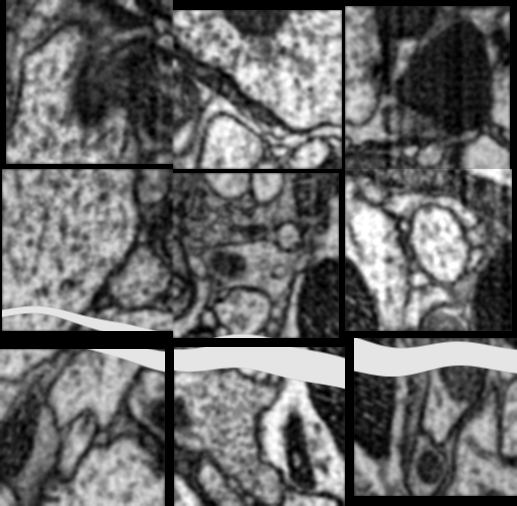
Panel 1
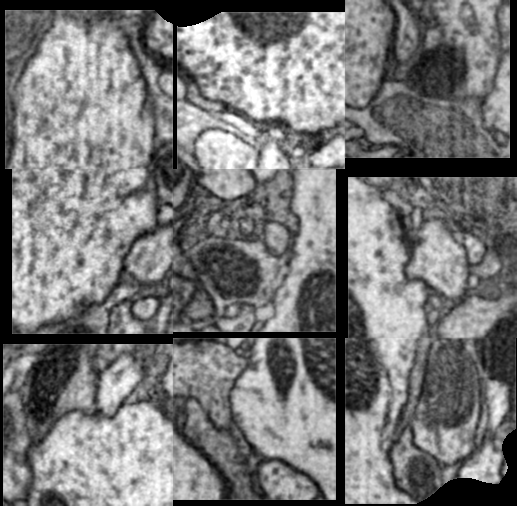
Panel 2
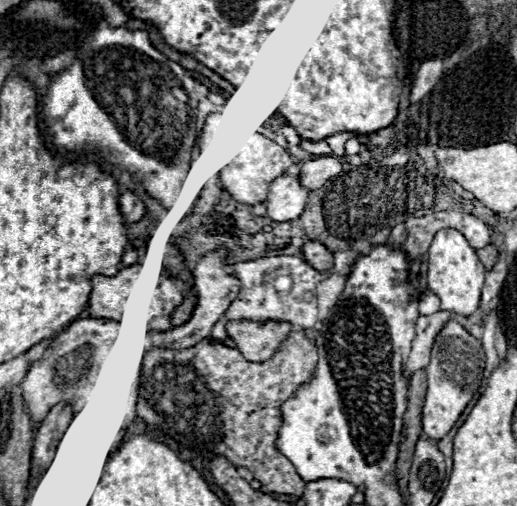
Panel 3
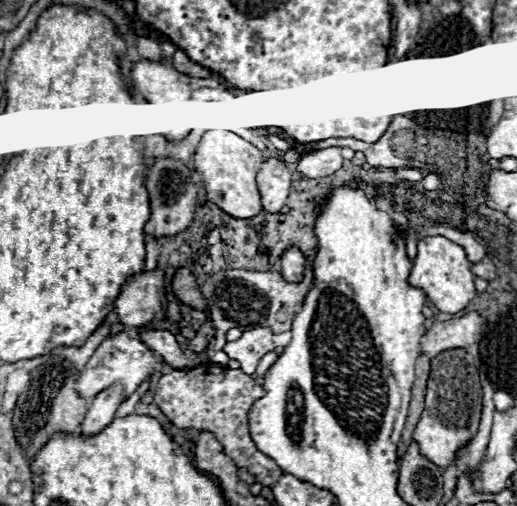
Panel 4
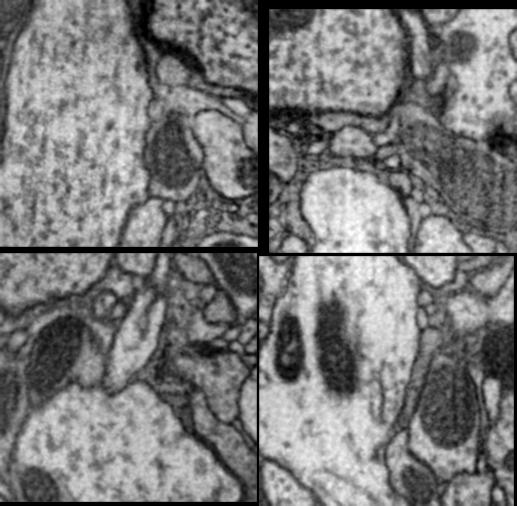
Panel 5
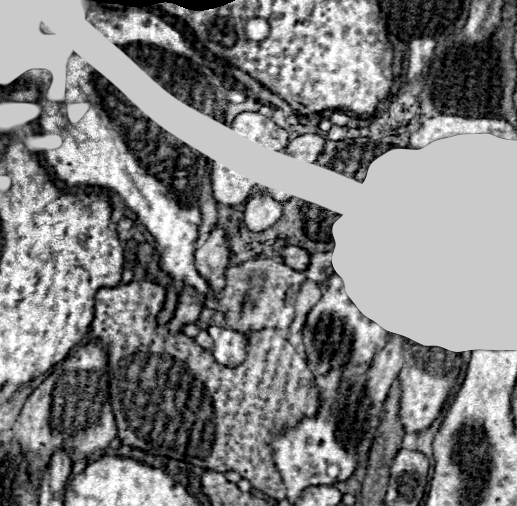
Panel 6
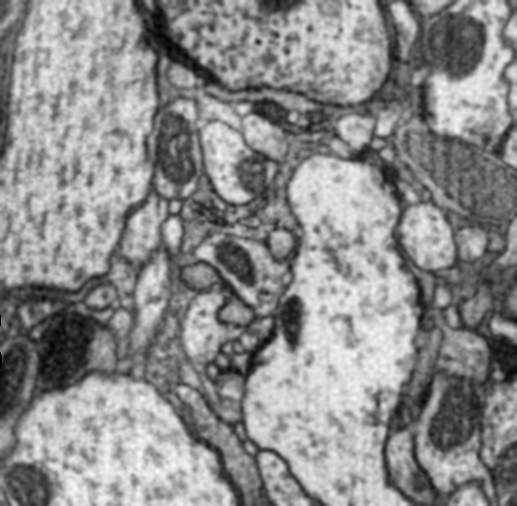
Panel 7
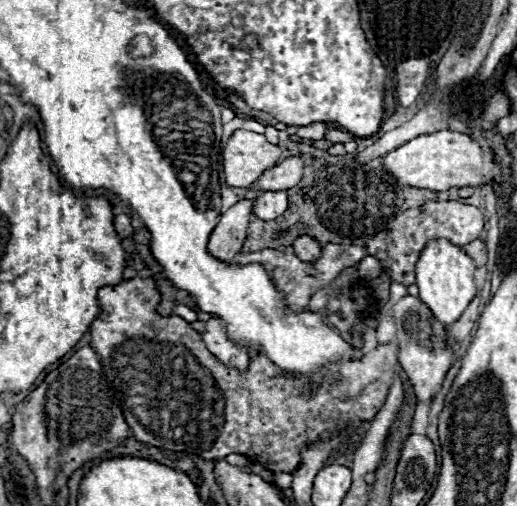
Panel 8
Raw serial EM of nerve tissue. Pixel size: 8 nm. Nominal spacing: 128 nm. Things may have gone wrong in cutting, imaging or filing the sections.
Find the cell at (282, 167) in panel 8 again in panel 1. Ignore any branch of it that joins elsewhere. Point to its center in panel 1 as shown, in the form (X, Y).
(315, 154)

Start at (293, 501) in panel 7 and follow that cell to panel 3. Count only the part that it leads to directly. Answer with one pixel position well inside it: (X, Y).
(324, 500)

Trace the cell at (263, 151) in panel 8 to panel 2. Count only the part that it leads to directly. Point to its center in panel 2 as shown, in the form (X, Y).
(232, 167)

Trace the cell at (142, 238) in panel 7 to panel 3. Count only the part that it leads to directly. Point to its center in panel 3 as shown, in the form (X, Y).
(121, 298)

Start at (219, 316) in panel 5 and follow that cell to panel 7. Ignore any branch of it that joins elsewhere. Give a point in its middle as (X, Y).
(237, 312)

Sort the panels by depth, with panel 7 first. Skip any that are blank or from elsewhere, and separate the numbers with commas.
7, 5, 2, 4, 1, 3, 6, 8

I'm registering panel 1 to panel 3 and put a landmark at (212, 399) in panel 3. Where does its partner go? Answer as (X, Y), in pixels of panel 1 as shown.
(201, 415)

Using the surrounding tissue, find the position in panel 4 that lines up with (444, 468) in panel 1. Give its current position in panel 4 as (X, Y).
(438, 479)

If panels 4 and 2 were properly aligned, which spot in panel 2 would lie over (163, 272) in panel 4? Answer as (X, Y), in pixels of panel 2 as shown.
(171, 244)

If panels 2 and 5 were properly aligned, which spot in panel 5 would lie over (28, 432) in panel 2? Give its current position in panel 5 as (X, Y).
(23, 420)

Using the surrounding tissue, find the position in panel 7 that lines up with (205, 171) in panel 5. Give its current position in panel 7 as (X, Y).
(206, 177)

